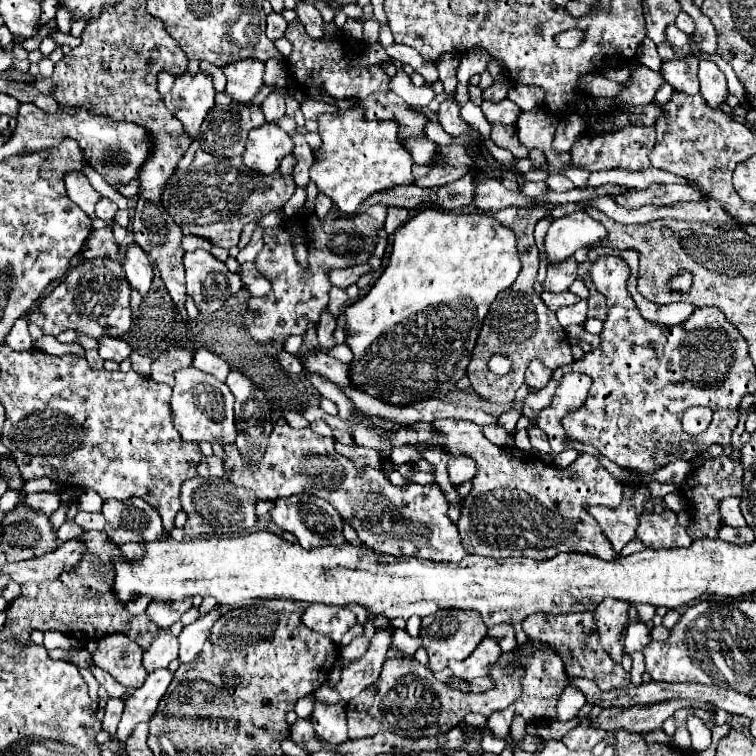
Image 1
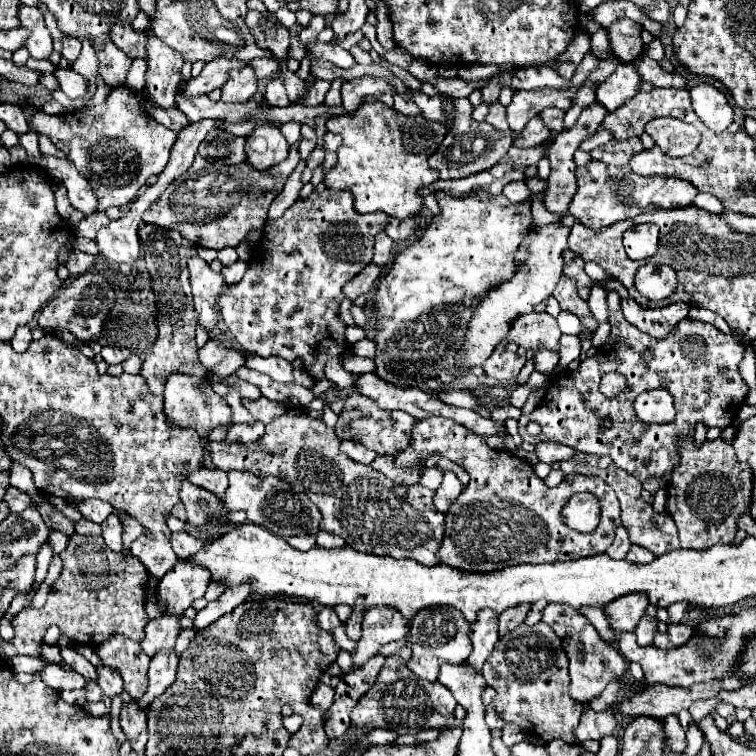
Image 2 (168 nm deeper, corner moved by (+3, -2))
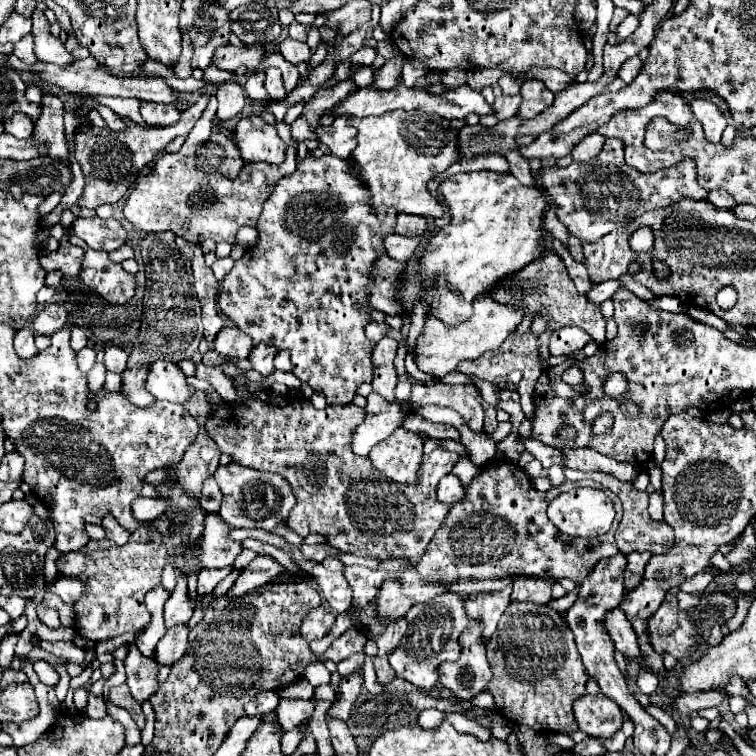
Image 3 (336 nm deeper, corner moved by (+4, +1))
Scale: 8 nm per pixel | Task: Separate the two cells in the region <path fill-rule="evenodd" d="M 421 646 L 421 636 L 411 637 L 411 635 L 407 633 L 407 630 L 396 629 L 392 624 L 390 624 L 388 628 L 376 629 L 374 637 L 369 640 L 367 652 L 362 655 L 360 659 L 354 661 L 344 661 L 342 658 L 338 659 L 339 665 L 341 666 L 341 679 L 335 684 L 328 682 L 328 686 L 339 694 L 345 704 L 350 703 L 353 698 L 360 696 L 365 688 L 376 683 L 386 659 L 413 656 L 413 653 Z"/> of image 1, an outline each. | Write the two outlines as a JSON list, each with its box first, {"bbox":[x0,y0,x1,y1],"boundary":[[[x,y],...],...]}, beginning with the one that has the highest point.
[{"bbox":[328,624,395,704],"boundary":[[[392,624],[388,628],[376,629],[374,637],[369,640],[367,652],[360,659],[354,661],[338,659],[341,679],[335,684],[328,682],[328,686],[339,694],[345,704],[360,696],[365,688],[376,683],[386,661],[386,654],[395,630]]]},{"bbox":[386,629,422,659],"boundary":[[[396,629],[392,637],[392,643],[386,654],[386,659],[398,659],[413,656],[422,646],[421,636],[411,637],[407,630]]]}]

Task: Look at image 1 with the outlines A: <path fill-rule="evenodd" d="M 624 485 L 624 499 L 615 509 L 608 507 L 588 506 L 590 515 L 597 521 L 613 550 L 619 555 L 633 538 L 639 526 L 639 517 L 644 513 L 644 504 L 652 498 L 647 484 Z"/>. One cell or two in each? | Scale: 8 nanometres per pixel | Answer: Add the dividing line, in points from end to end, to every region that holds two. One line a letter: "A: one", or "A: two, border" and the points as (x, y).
A: one

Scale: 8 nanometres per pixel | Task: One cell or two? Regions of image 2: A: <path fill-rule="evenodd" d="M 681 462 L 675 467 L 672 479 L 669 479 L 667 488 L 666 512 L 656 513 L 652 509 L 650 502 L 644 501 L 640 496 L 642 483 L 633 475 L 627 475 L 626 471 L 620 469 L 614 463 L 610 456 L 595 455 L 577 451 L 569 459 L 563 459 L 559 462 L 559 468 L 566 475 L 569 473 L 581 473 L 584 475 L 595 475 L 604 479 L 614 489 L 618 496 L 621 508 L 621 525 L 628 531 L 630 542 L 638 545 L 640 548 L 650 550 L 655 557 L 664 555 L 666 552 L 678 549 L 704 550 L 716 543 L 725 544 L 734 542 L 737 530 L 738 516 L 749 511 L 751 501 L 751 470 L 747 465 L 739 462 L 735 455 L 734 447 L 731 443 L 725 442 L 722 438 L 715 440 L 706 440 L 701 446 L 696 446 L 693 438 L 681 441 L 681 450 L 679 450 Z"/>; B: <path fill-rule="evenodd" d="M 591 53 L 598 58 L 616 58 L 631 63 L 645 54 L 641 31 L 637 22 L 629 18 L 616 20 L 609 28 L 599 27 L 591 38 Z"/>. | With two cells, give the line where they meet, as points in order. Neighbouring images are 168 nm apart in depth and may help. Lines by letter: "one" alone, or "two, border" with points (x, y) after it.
A: two, border (666, 511), (677, 529), (681, 547)
B: two, border (608, 29), (610, 54), (612, 56)

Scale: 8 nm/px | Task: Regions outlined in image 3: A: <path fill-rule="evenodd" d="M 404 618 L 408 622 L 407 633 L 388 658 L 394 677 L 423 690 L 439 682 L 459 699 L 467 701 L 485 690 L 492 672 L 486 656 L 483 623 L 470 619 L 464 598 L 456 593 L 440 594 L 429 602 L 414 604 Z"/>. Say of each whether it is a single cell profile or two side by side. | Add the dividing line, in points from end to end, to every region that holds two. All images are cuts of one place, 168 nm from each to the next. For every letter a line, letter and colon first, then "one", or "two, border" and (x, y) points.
A: two, border (469, 618), (457, 641), (459, 657), (444, 662), (437, 669), (439, 681)

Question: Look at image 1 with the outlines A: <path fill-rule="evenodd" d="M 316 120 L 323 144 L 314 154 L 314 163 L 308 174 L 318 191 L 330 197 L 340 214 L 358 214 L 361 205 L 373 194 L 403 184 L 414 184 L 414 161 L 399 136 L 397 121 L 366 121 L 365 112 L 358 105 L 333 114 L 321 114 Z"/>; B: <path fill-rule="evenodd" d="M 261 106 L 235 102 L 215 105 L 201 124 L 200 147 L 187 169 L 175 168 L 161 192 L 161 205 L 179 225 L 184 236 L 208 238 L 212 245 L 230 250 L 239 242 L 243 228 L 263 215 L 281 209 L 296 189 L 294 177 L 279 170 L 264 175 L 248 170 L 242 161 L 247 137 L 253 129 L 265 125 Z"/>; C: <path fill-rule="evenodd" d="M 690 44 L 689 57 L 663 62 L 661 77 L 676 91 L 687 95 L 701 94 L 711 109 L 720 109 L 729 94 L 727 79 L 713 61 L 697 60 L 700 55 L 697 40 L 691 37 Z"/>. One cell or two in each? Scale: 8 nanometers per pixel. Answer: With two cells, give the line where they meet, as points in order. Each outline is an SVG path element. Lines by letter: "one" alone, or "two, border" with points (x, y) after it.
A: one
B: two, border (201, 149), (224, 157), (241, 156)
C: two, border (700, 62), (697, 65), (700, 93)

